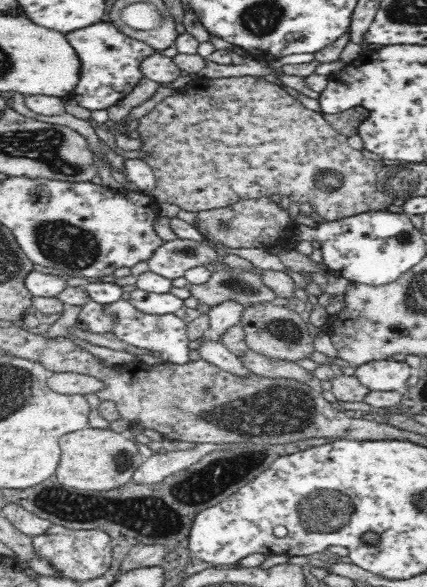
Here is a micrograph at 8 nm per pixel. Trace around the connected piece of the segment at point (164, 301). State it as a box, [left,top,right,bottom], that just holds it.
[127,288,184,314]

